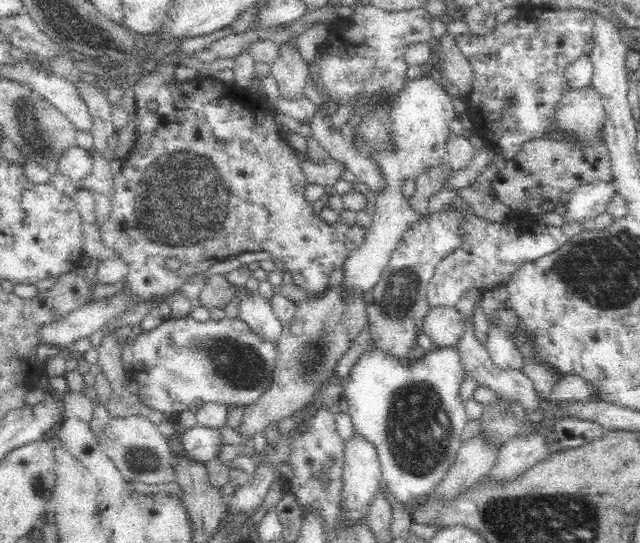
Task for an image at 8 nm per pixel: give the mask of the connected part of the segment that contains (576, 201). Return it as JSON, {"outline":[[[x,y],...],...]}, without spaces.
{"outline":[[[613,178],[596,179],[577,187],[567,203],[567,222],[579,221],[604,213],[607,205],[618,195],[618,186]]]}

